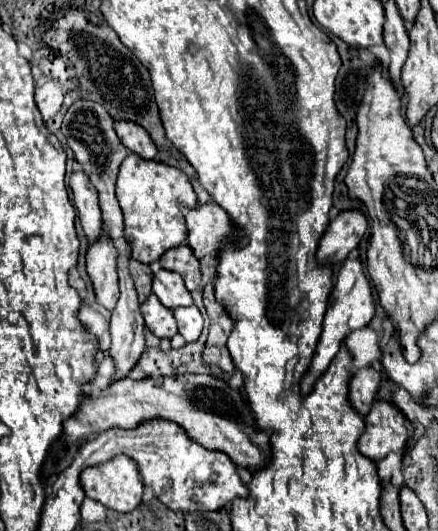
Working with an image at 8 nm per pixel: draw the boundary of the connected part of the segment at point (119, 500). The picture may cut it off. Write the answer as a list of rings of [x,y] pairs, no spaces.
[[[117,455],[105,463],[81,471],[81,487],[85,495],[99,501],[107,509],[125,513],[141,505],[143,481],[135,461]]]

